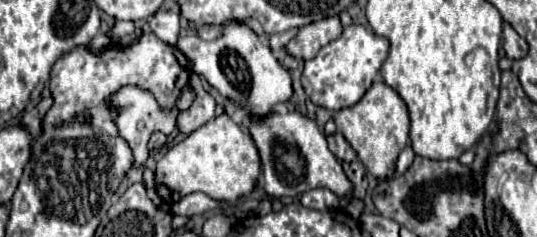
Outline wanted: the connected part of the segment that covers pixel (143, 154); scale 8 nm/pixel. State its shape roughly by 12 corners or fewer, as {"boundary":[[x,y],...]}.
{"boundary":[[123,87],[109,101],[135,163],[149,157],[153,131],[169,135],[195,91],[185,87],[171,111],[139,87]]}

